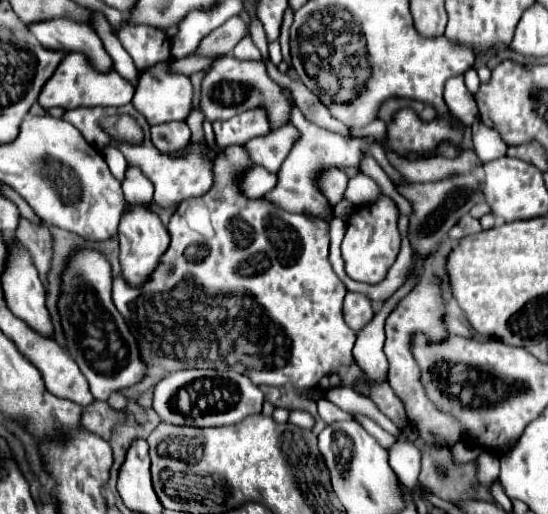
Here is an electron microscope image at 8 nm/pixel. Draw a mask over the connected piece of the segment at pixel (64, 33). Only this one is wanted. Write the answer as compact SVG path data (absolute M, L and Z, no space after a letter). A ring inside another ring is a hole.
M61 17L51 21L29 23L27 27L47 49L65 49L67 53L81 51L91 59L93 67L99 71L109 71L113 67L113 61L103 49L101 39L93 29L89 29L87 23Z

